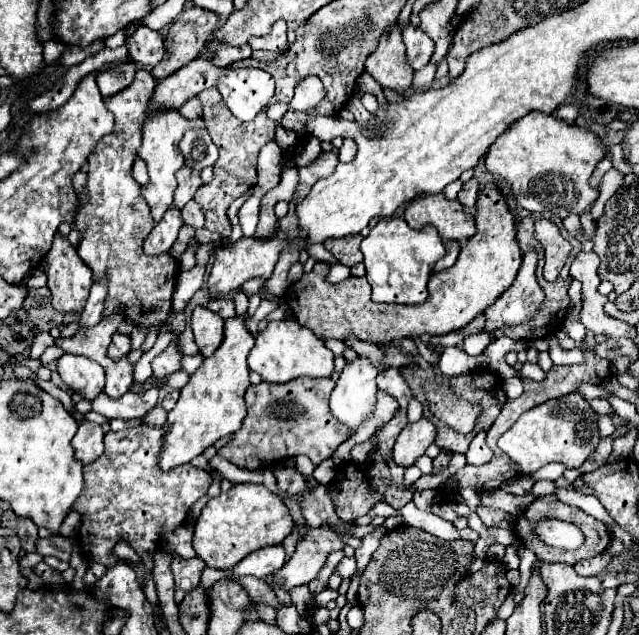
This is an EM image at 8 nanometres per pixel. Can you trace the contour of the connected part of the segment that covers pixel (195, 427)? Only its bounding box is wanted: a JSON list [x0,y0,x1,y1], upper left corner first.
[161,315,255,469]

